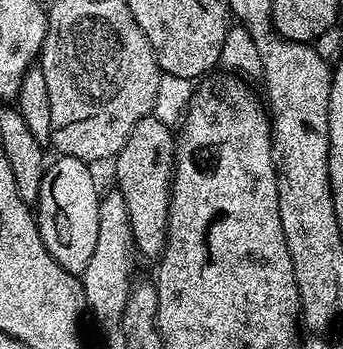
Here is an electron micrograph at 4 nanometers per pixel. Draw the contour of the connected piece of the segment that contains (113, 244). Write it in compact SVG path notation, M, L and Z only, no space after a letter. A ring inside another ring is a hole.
M110 191L100 198L98 223L95 249L90 261L86 263L84 273L80 274L81 286L85 292L85 304L91 317L93 313L94 319L99 324L116 330L127 307L131 282L134 280L133 257L135 258L131 219L127 215L127 203L123 203L121 193Z

